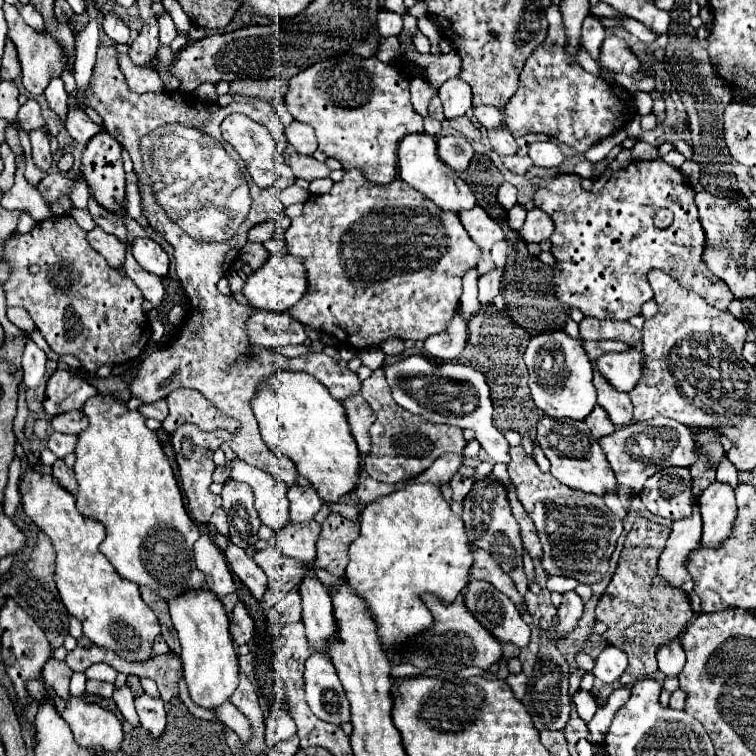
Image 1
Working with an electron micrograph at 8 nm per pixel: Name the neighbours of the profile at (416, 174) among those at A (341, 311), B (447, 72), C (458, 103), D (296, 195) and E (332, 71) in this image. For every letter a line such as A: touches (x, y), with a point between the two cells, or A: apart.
A: touches (426, 196)
B: apart
C: apart
D: apart
E: touches (398, 148)

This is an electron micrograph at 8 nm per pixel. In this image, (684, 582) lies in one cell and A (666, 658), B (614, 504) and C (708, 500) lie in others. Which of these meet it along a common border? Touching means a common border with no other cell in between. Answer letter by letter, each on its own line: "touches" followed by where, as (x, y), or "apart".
A: apart
B: apart
C: touches (702, 524)

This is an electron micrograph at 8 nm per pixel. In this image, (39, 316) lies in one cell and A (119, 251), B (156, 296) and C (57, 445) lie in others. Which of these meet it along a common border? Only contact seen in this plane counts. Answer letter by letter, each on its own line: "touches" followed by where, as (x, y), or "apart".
A: touches (100, 254)
B: touches (134, 283)
C: apart

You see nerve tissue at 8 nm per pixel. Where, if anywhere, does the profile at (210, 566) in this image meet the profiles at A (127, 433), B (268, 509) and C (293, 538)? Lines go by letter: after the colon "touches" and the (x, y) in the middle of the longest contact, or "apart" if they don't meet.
A: touches (195, 563)
B: apart
C: apart

